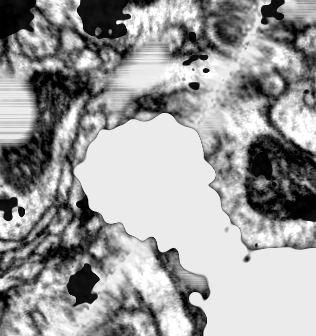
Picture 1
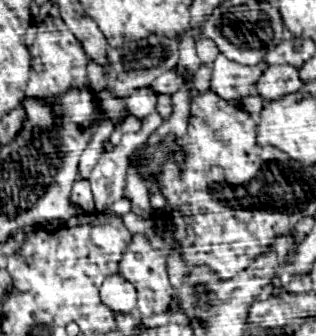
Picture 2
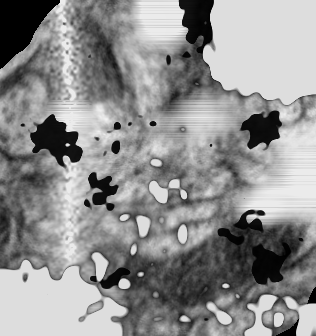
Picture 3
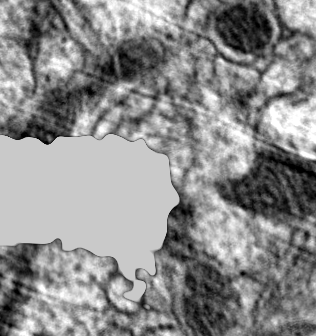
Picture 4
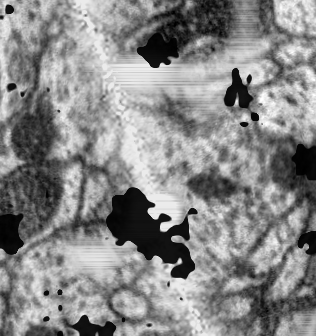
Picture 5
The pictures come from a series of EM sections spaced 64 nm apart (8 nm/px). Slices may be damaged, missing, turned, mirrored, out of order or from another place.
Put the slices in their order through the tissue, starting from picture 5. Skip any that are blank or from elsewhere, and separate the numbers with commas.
5, 2, 4, 3, 1

